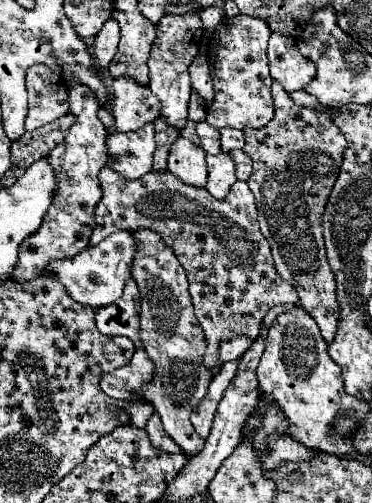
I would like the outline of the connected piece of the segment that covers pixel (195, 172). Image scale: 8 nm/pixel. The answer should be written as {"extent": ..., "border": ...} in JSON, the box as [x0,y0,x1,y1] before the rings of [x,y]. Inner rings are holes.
{"extent":[168,137,208,187],"border":[[[184,137],[174,141],[168,157],[168,171],[186,185],[206,187],[208,169],[206,169],[206,151]]]}

